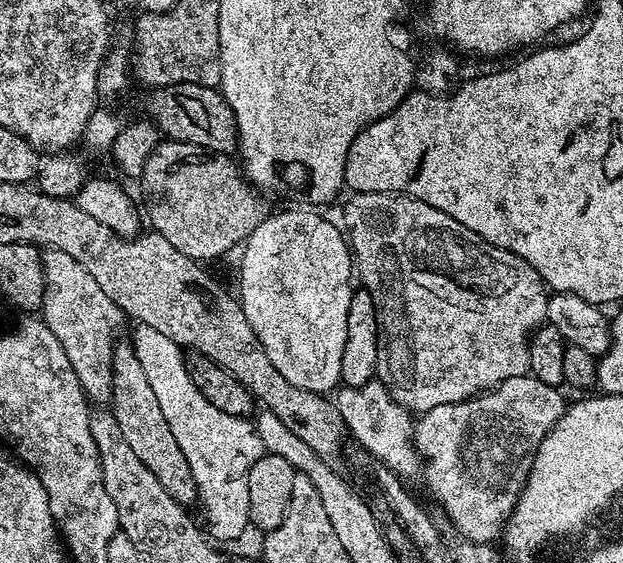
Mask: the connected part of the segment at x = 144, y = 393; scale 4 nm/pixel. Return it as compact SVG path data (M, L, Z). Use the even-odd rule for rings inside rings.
M116 342L115 352L111 355L113 385L109 400L121 437L125 437L145 469L149 469L157 477L157 481L165 485L169 497L184 505L194 504L199 494L195 488L193 473L189 469L189 461L185 461L185 453L181 453L181 445L177 445L177 437L173 437L169 421L165 421L165 413L161 413L161 404L153 393L153 385L149 385L149 377L141 367L141 361L135 356L134 346L130 342L123 342Z

